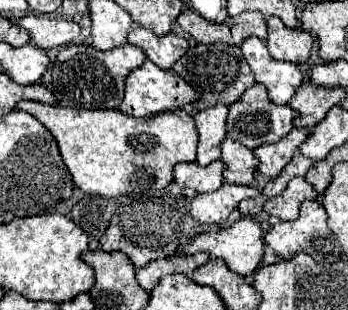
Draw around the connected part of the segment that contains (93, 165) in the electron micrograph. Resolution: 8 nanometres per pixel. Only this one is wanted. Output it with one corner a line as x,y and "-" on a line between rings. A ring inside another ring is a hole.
19,102
17,110
33,114
43,126
53,134
59,154
73,176
73,182
79,190
87,194
99,194
107,198
115,196
137,196
145,194
145,190
163,190
173,182
173,166
183,160
195,160
195,148
197,148
197,132
193,118
185,110
175,112
163,112
149,118
129,118
121,114
119,110
81,110
81,108
65,108
65,106
47,106
39,102

